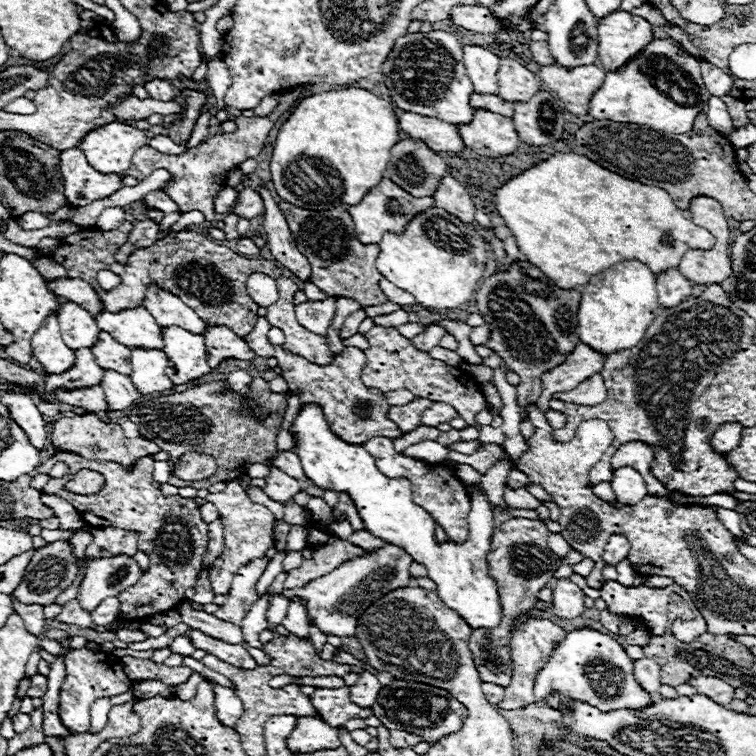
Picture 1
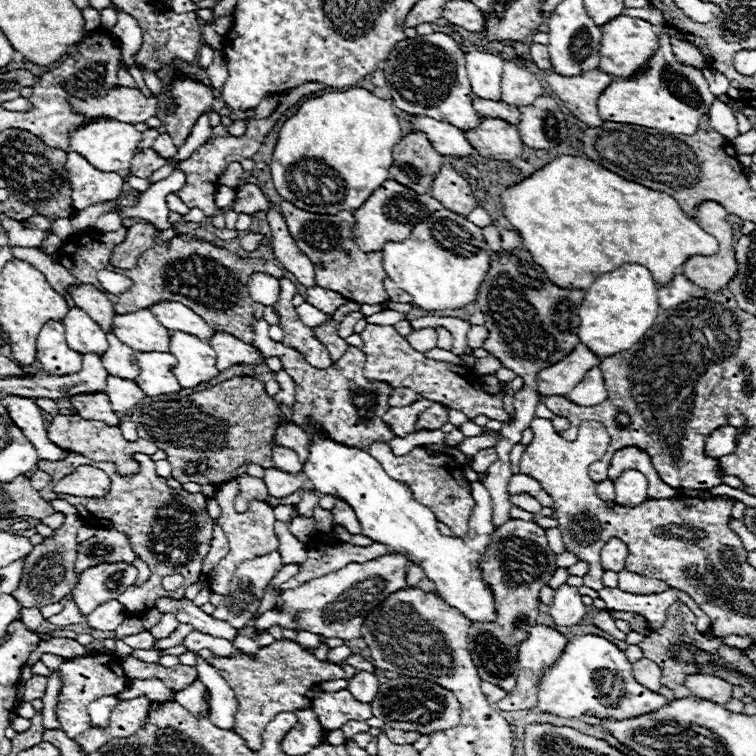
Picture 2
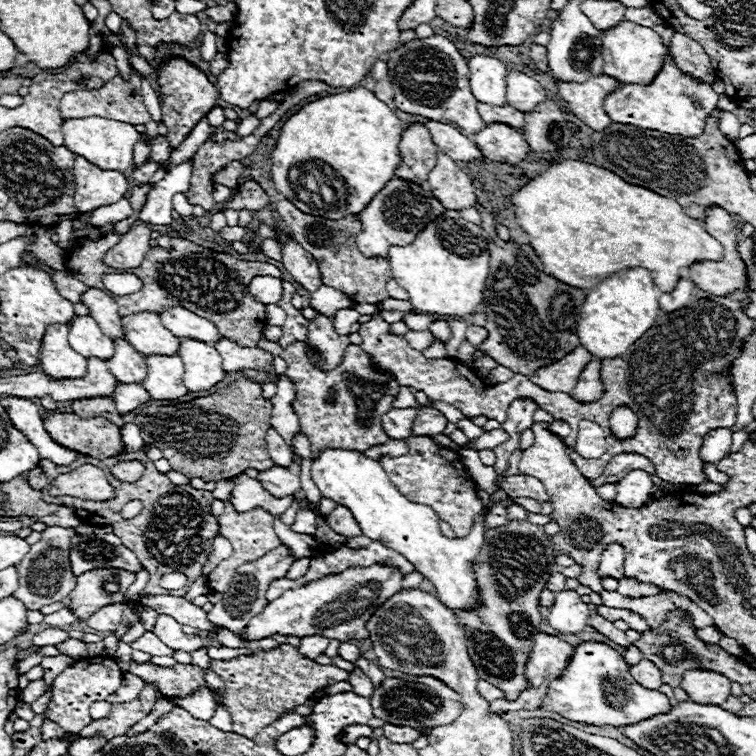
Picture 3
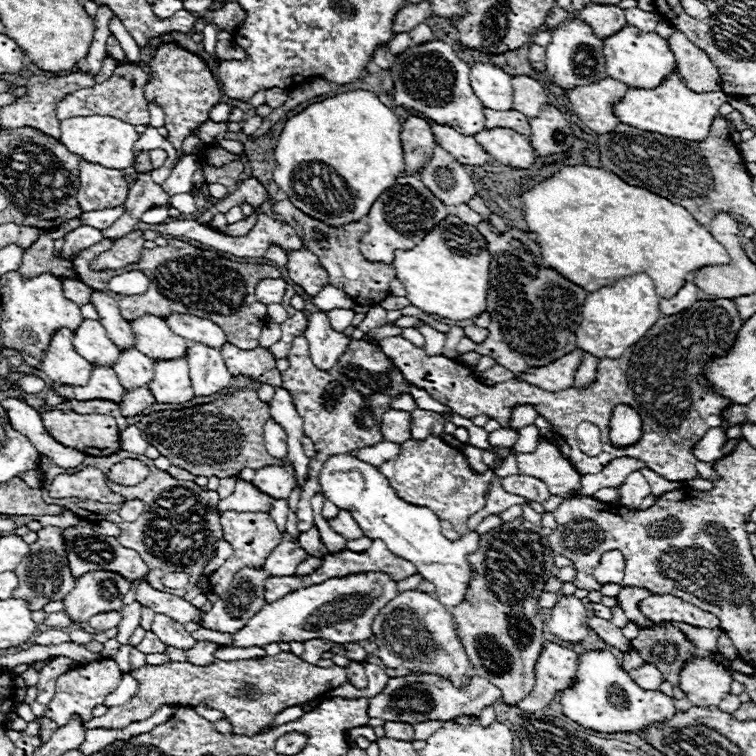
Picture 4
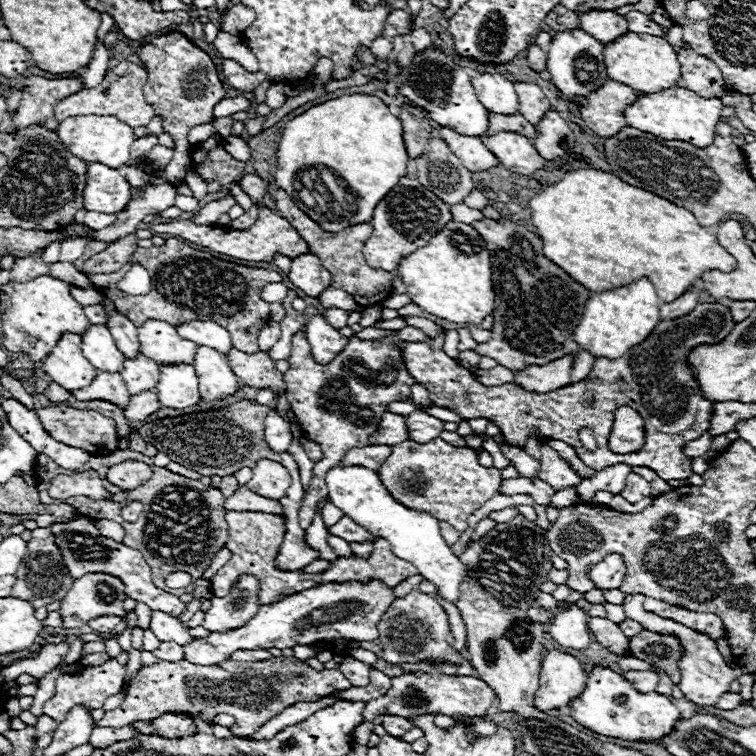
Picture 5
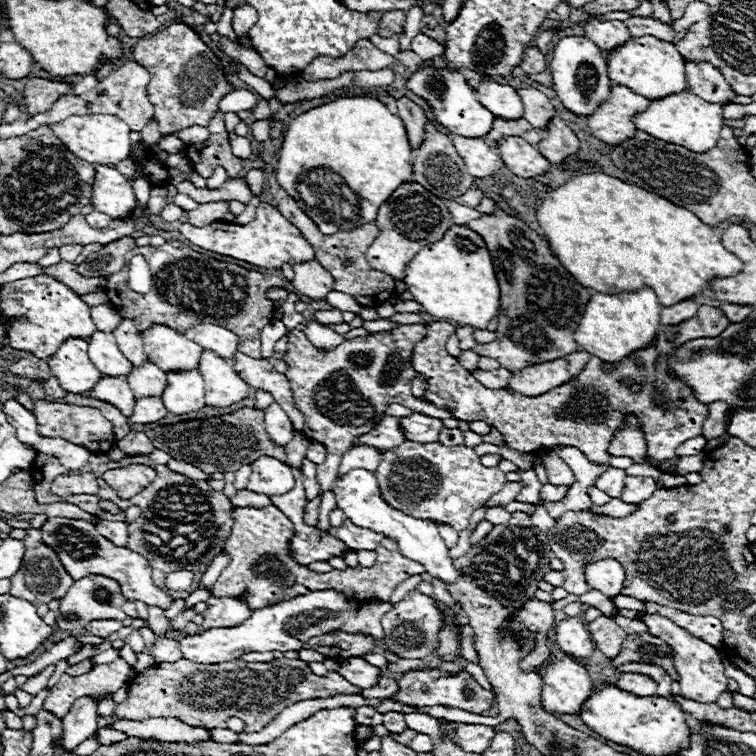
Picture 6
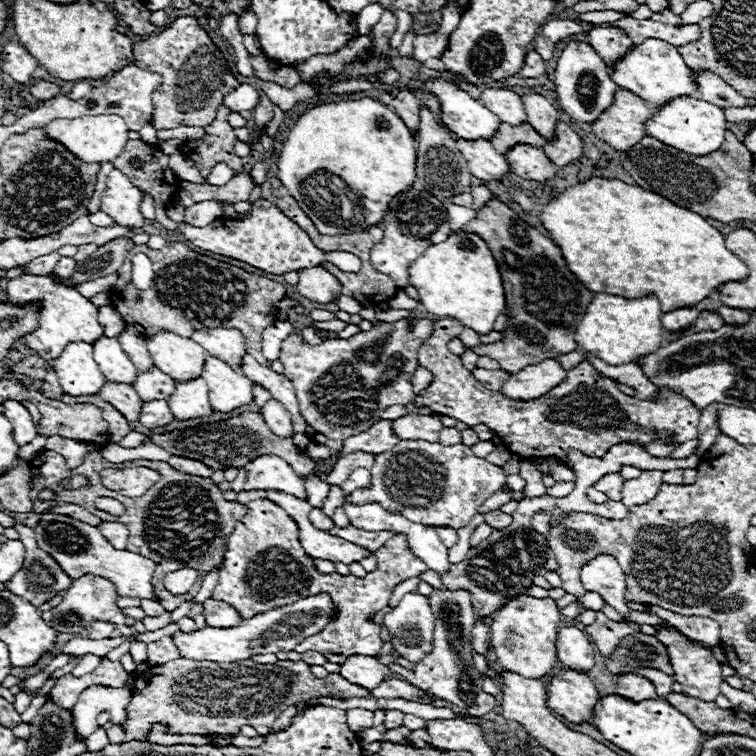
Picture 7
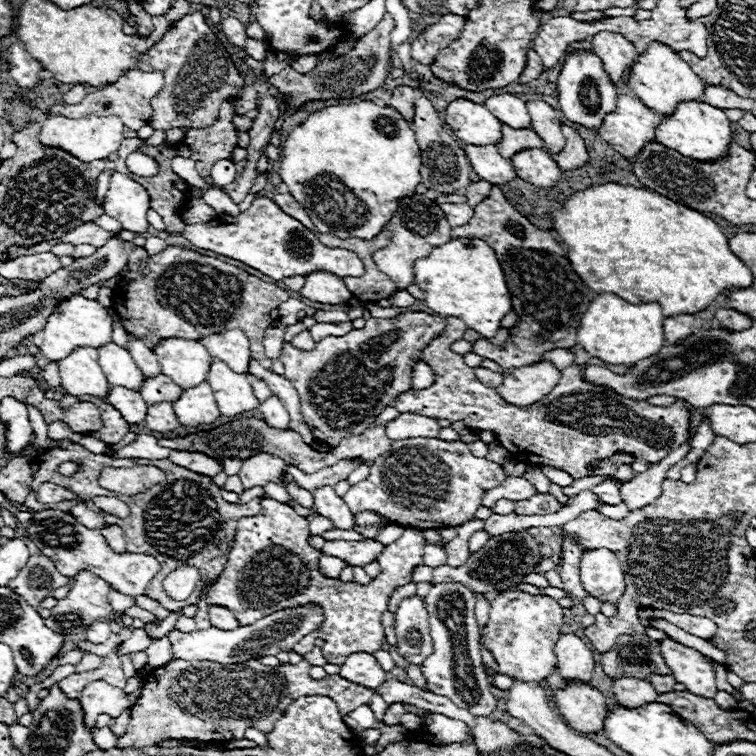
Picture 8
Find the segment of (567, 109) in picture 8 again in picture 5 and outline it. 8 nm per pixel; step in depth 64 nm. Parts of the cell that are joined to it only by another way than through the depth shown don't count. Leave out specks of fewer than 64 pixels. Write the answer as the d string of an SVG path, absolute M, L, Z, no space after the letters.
M582 28L554 34L548 46L548 74L550 74L550 82L562 92L566 100L572 102L574 96L578 98L586 96L588 90L594 90L602 86L602 82L606 82L608 74L606 74L602 50L604 46L596 38L592 38L588 32L584 32Z

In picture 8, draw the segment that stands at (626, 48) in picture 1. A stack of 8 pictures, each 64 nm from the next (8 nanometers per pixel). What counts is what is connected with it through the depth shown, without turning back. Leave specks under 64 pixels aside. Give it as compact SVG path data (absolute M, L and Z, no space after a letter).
M660 42L648 44L646 52L638 54L638 60L630 70L626 86L632 94L638 94L638 98L642 98L642 102L646 102L650 110L658 114L670 114L670 110L674 110L674 102L682 102L682 98L702 100L702 90L704 90L702 78L696 76L692 68L670 46Z

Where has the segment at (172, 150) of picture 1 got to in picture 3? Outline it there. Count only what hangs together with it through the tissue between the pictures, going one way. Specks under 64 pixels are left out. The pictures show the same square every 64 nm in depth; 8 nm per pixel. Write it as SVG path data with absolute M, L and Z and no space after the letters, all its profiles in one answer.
M158 136L156 142L152 144L152 152L150 152L150 156L152 156L152 160L156 160L156 162L162 164L162 162L168 160L170 152L172 152L172 146L170 146L168 138L166 138L166 136Z

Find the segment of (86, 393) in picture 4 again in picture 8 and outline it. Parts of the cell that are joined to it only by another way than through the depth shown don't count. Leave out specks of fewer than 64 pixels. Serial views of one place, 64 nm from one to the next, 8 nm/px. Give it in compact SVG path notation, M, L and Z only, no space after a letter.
M110 386L106 402L110 402L130 424L144 422L148 404L142 400L142 396L136 390L128 390L124 386Z

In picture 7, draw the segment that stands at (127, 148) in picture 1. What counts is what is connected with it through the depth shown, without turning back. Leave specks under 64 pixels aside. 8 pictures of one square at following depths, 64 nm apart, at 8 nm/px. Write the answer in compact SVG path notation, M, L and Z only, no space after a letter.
M82 116L82 118L58 118L50 122L46 128L46 134L60 144L64 144L72 154L76 154L80 160L92 164L92 162L112 162L118 158L128 142L128 128L120 116Z

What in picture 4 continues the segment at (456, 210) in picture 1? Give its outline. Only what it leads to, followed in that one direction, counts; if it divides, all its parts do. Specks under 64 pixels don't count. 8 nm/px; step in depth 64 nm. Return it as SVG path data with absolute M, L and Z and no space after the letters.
M440 146L434 148L432 162L422 170L420 180L446 206L466 204L470 198L476 196L476 188L470 174Z

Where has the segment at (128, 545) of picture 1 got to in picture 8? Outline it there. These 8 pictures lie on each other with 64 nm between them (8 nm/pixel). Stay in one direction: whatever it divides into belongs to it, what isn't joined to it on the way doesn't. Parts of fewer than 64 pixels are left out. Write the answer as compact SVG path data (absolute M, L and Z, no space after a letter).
M62 510L36 512L36 518L28 524L26 532L30 534L30 538L34 540L38 550L42 554L46 554L64 576L76 576L80 570L90 570L92 574L106 578L106 582L110 582L114 586L114 590L128 594L128 596L144 596L152 576L160 570L160 562L146 554L114 552L106 544L100 530L88 530L86 526L78 524L74 520L74 516L70 516L68 512L62 512Z

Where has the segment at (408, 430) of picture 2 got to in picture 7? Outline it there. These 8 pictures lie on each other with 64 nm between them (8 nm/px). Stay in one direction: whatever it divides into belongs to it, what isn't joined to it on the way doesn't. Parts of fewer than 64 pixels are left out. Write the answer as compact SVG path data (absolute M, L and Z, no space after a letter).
M380 420L370 430L346 438L344 448L342 448L342 456L356 452L356 450L382 454L386 450L392 450L392 446L396 446L398 442L400 442L400 438L392 430L392 420Z

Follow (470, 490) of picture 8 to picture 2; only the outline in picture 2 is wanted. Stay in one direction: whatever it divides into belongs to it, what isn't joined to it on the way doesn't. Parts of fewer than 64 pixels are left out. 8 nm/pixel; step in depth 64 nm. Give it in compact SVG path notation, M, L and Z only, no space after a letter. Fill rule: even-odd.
M374 442L368 452L380 462L380 466L386 470L386 474L398 482L406 482L414 494L414 498L428 506L438 522L444 522L456 538L464 538L468 532L468 518L474 510L474 500L470 494L470 484L462 476L460 466L456 464L454 458L440 454L440 456L430 456L422 446L416 446L410 450L406 456L394 456L388 442ZM432 464L442 464L442 466L432 466Z

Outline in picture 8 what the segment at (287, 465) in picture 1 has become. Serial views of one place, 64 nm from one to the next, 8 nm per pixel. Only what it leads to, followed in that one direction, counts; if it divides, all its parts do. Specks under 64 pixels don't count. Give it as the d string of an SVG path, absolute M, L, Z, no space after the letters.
M270 396L266 402L262 402L262 404L260 404L260 412L262 412L264 420L266 420L272 428L276 428L276 430L288 430L290 418L288 418L288 412L286 412L284 404L282 404L278 398Z

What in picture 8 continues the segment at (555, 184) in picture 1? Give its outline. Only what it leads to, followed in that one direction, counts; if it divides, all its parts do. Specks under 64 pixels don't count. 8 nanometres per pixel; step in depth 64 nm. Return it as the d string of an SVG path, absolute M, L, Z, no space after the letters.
M614 182L592 184L568 196L560 210L550 212L550 218L562 244L568 246L566 258L572 270L596 294L612 292L628 302L658 302L670 316L700 312L730 286L750 286L752 282L750 268L728 248L728 238L710 218L656 192Z

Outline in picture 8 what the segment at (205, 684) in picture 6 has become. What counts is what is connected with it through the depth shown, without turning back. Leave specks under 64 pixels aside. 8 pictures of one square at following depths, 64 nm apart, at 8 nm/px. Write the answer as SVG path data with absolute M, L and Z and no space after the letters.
M170 660L168 664L156 668L156 676L148 674L144 684L142 684L142 696L136 700L136 704L130 708L130 724L126 734L118 740L118 746L154 746L160 740L168 738L194 738L194 740L204 740L204 742L228 742L228 740L240 740L244 738L246 728L256 728L264 734L270 734L274 722L284 714L288 704L292 704L300 696L328 696L338 704L338 710L348 714L348 710L354 710L360 704L366 704L372 698L372 690L352 684L346 678L334 674L326 676L322 680L310 678L310 664L308 660L302 660L300 664L280 664L276 668L264 666L258 660L234 664L234 666L222 666L216 662L188 662L188 660Z

